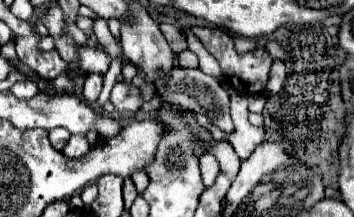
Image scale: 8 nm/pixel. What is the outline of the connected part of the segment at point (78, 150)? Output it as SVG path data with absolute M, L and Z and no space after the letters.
M72 135L70 137L70 141L66 143L66 147L64 147L64 155L66 157L70 157L70 159L78 159L78 157L82 157L82 155L86 155L90 151L90 145L88 145L88 141L86 141L86 137L80 137L80 135Z

